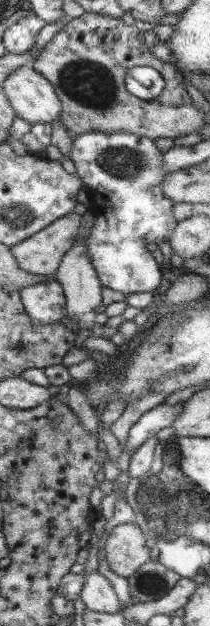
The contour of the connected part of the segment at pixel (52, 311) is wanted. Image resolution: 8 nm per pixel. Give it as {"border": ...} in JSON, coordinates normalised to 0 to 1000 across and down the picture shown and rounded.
{"border":[[[276,449],[143,455],[90,465],[105,486],[157,513],[238,518],[314,508],[310,466]]]}

